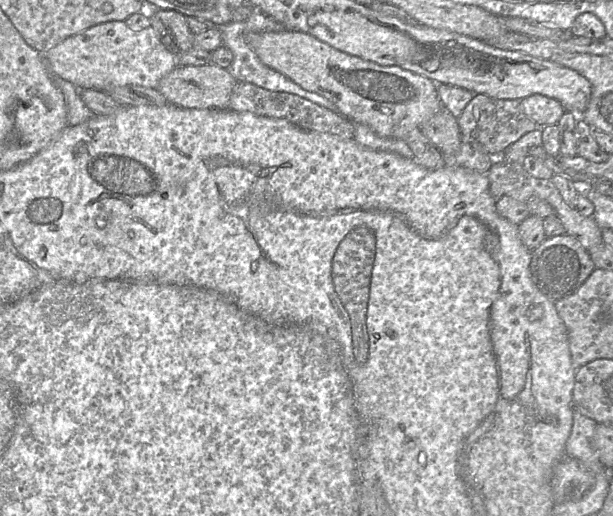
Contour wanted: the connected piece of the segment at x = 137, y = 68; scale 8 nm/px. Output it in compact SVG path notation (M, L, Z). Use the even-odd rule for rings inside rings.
M125 21L94 25L44 53L51 72L81 89L110 90L117 86L137 85L156 88L159 81L178 65L177 53L167 48L152 26L135 31Z

